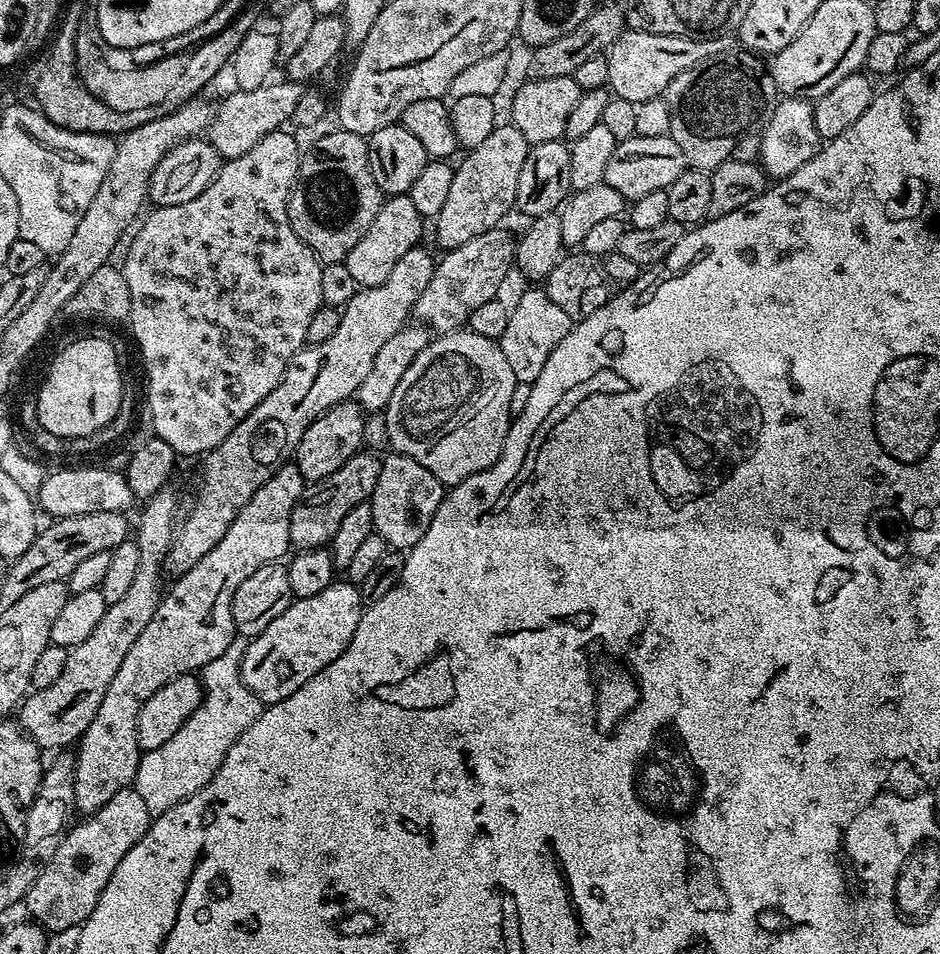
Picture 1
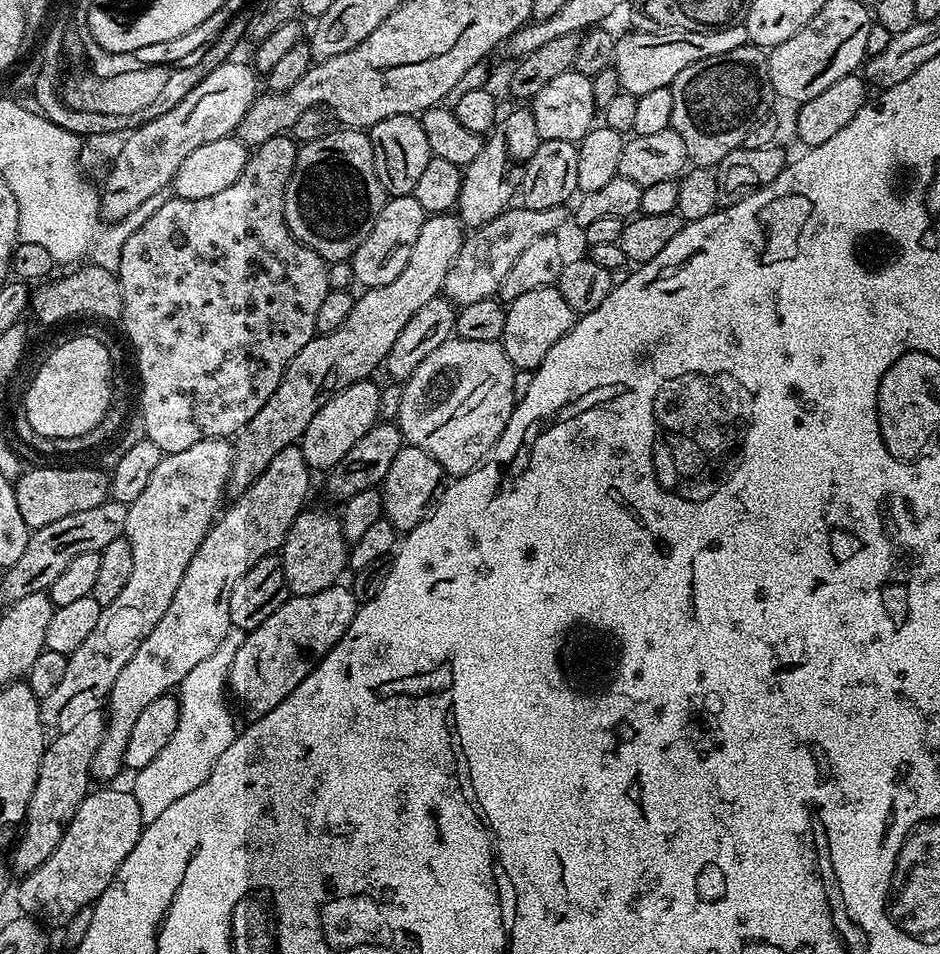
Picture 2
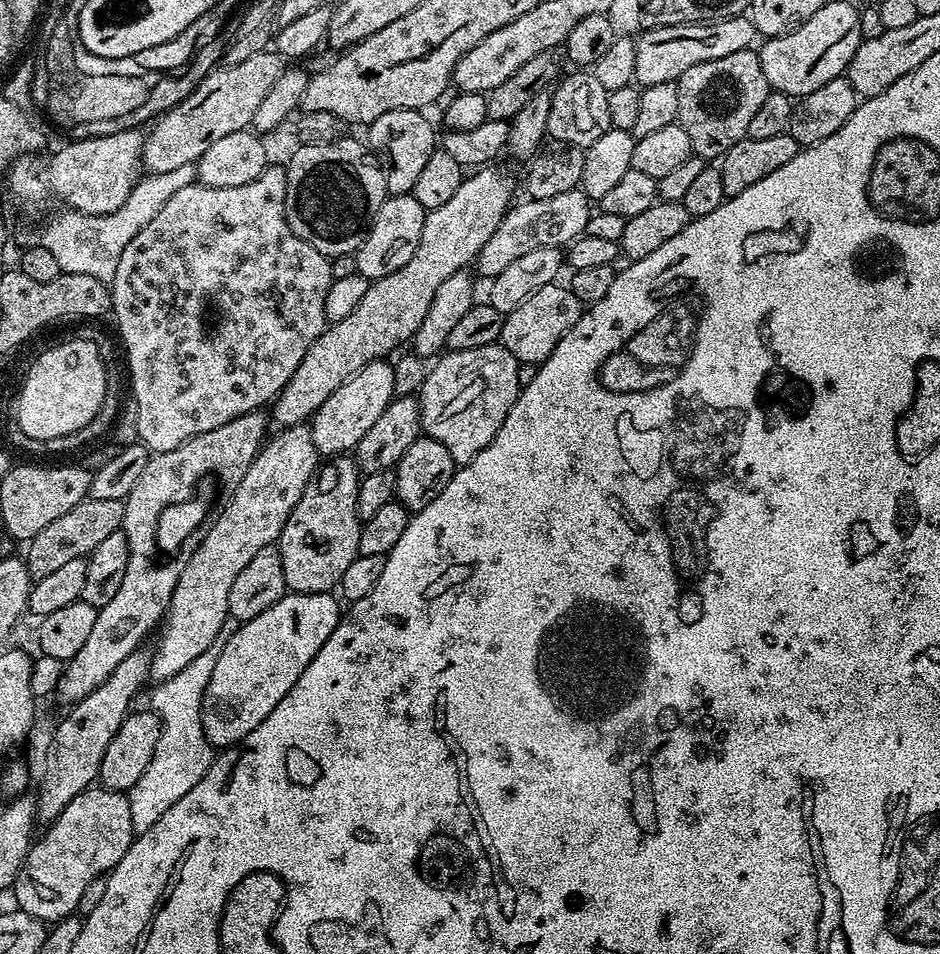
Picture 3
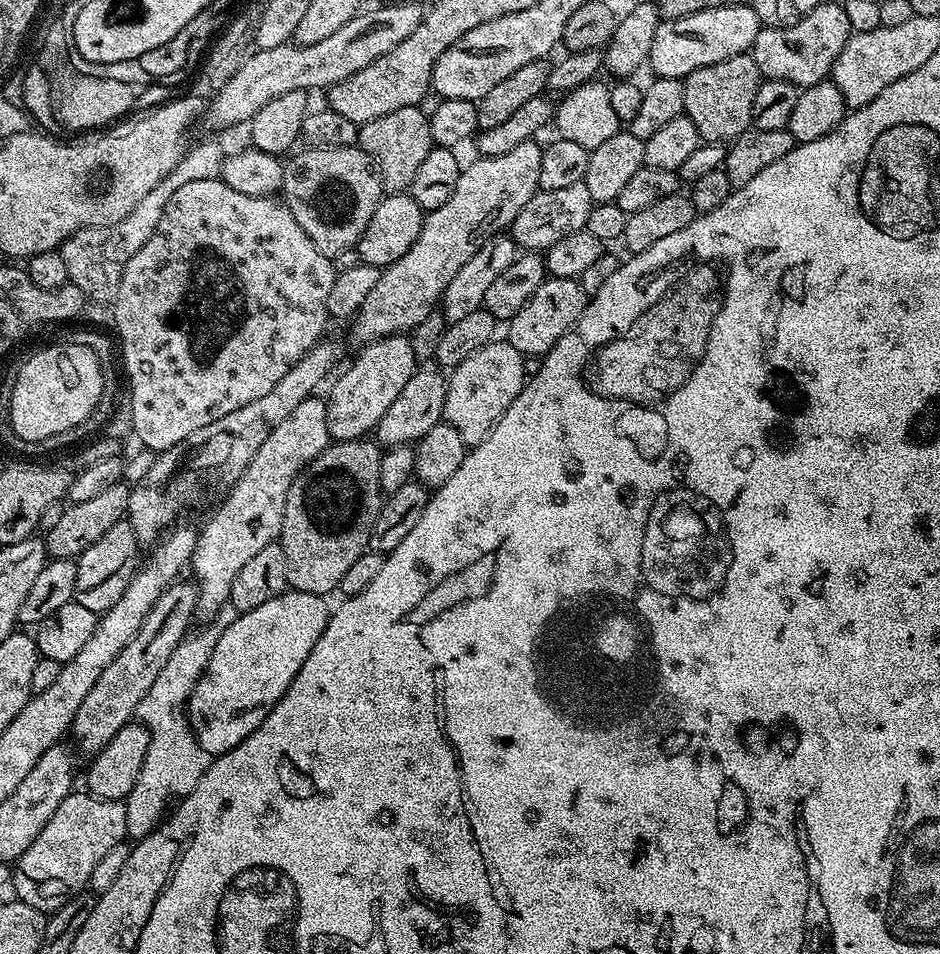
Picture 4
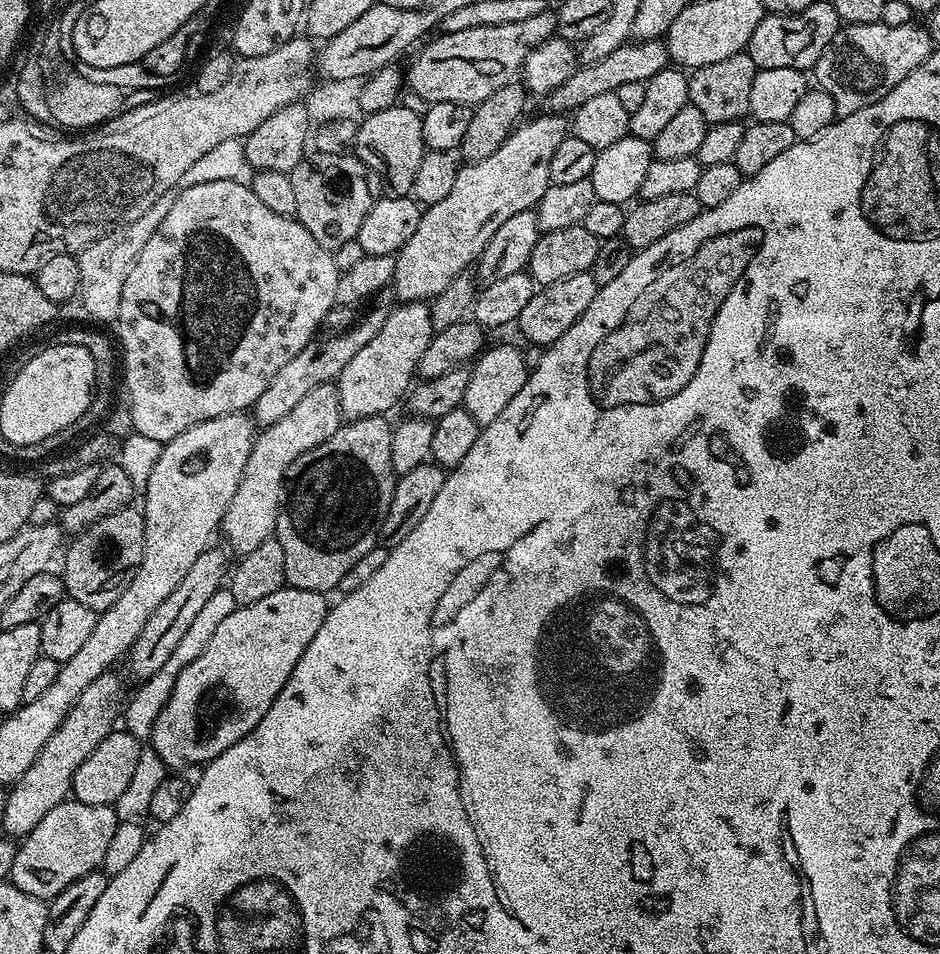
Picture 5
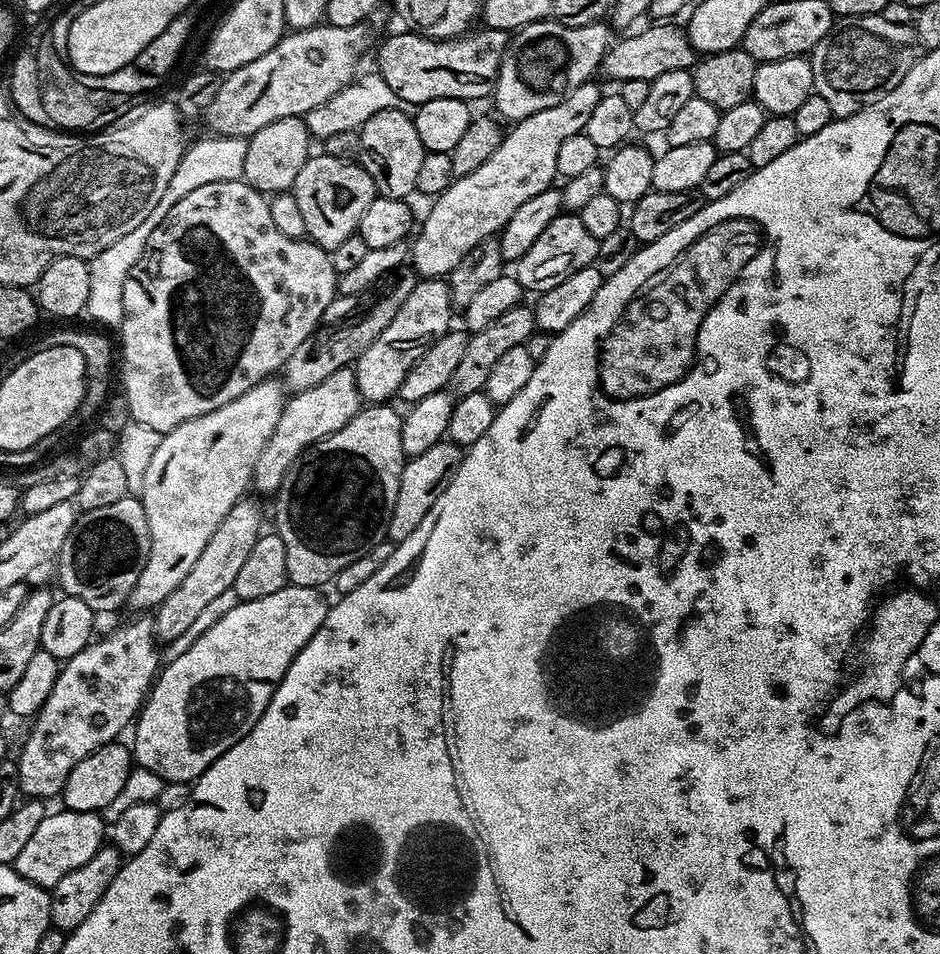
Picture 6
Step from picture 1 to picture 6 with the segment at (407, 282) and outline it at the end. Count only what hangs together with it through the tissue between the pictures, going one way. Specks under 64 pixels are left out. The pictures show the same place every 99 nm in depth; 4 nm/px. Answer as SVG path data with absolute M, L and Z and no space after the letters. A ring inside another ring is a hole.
M589 82L562 98L558 106L538 110L538 114L530 114L530 118L515 121L505 131L498 150L494 150L494 154L490 154L478 170L455 177L452 185L431 201L432 209L411 241L410 264L415 268L417 277L449 277L470 250L503 232L506 222L514 218L515 212L528 199L553 187L557 179L558 149L566 138L574 138L574 134L584 130L601 95L602 89L596 82Z

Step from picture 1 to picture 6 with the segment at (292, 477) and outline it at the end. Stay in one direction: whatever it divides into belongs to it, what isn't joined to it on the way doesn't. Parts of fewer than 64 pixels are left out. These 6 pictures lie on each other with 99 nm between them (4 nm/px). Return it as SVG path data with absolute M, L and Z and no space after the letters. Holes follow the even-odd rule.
M351 367L334 370L318 386L310 386L310 390L289 395L284 401L282 418L278 418L278 426L266 442L262 454L258 454L258 462L252 471L252 484L260 492L275 494L282 486L282 478L288 468L307 448L311 448L319 440L326 439L330 434L342 430L350 418L360 412L362 401L356 385L356 374Z

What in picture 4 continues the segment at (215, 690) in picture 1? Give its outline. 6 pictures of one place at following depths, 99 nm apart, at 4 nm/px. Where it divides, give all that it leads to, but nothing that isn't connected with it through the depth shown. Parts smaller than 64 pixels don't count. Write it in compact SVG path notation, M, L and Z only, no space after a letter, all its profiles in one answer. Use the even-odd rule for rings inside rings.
M229 602L210 617L205 628L197 627L189 631L184 641L174 650L174 654L170 654L166 666L162 666L158 678L154 678L150 690L146 690L146 698L138 702L136 716L150 734L150 750L146 750L146 762L142 762L142 771L138 773L138 782L134 782L134 790L130 790L124 801L126 830L133 841L149 836L161 823L173 801L189 796L213 762L213 756L197 742L196 733L188 724L188 695L206 670L218 638L224 633L226 626L236 620L237 615L235 606Z

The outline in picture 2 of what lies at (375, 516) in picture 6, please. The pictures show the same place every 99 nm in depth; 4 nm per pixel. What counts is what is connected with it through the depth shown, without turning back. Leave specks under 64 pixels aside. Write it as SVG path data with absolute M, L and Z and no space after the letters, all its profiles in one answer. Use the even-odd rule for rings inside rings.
M335 511L299 512L286 534L280 556L289 593L293 596L305 596L333 587L339 581L336 579L346 572L349 547L342 534L339 515Z

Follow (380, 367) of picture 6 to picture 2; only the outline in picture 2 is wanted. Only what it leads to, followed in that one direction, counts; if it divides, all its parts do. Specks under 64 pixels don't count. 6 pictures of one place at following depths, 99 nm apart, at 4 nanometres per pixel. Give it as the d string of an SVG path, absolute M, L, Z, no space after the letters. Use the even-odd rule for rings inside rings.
M375 379L359 380L346 386L341 392L336 392L322 407L314 418L310 418L310 426L306 426L304 435L298 441L298 447L306 458L309 469L324 468L331 470L346 453L354 447L354 442L366 434L379 421L379 396L381 385L375 384Z

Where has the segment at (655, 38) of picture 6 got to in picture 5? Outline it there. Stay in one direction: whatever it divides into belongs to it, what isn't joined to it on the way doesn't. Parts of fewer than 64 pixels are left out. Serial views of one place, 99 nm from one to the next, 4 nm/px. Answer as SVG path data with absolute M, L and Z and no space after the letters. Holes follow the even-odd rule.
M663 39L629 42L618 50L613 50L607 58L602 58L602 62L580 64L576 71L570 74L570 78L562 82L562 86L546 93L543 97L543 111L548 114L571 114L589 98L595 98L598 94L616 93L618 86L626 82L644 82L654 78L658 70L669 67L669 64L668 46Z

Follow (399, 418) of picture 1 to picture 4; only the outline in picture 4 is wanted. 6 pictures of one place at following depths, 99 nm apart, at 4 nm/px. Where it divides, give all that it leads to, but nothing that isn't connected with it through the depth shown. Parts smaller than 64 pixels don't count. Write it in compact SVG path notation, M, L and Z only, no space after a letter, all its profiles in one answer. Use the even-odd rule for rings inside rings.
M493 342L482 346L478 354L470 354L466 362L451 369L447 377L448 388L444 392L443 423L454 426L462 434L465 445L482 442L490 430L506 414L510 402L518 398L523 390L526 377L522 370L524 355L507 342Z

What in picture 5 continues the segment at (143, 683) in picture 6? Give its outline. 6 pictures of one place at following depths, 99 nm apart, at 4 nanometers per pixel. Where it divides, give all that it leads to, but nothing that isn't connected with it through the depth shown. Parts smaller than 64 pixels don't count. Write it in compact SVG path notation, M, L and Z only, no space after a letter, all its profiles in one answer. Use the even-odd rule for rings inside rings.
M115 671L103 672L86 690L82 690L82 698L74 702L74 706L66 718L62 718L62 726L54 730L50 737L50 742L42 746L42 751L38 758L34 758L34 766L18 778L16 784L7 789L6 798L6 818L2 822L2 828L5 828L7 835L12 838L23 838L54 810L63 800L69 799L72 790L72 779L74 770L90 758L90 753L117 727L118 717L122 712L120 700L120 680L115 676Z

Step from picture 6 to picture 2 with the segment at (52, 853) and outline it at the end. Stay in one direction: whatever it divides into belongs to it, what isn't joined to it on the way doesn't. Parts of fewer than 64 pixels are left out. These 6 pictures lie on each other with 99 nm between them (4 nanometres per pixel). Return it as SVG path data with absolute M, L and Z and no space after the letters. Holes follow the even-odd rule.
M100 786L97 792L96 789L89 791L54 854L50 854L38 870L19 881L16 892L25 917L45 925L67 926L78 910L95 904L106 886L110 886L114 874L118 874L118 866L122 866L126 854L134 850L145 825L134 794L112 787L116 786Z

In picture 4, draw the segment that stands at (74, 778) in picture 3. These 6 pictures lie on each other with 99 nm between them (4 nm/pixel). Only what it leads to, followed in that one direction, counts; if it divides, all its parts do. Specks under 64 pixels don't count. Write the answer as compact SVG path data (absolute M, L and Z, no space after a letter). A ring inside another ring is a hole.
M177 582L154 602L154 610L146 614L138 634L130 638L126 650L102 670L98 677L98 682L94 682L94 687L90 689L90 694L86 694L86 699L82 701L82 706L78 706L78 714L74 714L74 722L70 729L71 739L76 739L75 747L87 754L95 754L103 750L106 742L122 730L122 726L133 723L138 702L146 698L146 690L154 683L154 678L158 678L162 666L166 666L166 661L170 659L170 654L184 641L193 627L192 616L197 615L196 610L196 585L195 583Z

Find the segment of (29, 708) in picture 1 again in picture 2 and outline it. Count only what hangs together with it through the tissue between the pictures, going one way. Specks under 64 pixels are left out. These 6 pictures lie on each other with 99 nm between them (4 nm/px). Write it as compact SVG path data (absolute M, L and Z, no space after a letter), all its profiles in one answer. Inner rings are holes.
M228 438L203 440L194 442L194 446L189 446L187 450L161 455L154 474L150 474L150 482L146 482L142 494L138 494L138 498L134 498L134 502L128 505L123 535L130 542L130 550L134 550L134 570L130 570L130 579L126 581L122 594L118 594L110 606L101 608L98 626L94 626L86 642L82 642L82 646L78 646L78 650L74 650L68 657L66 675L58 681L58 687L40 700L40 717L45 729L69 728L78 722L78 718L97 711L107 701L108 691L114 686L114 678L122 674L122 666L134 658L134 650L138 650L142 638L146 638L146 634L158 626L158 618L166 614L166 606L170 606L170 598L174 598L174 590L178 590L178 582L182 582L182 574L186 574L190 558L194 558L202 538L221 511L220 499L225 499L232 469L232 446L233 441Z

